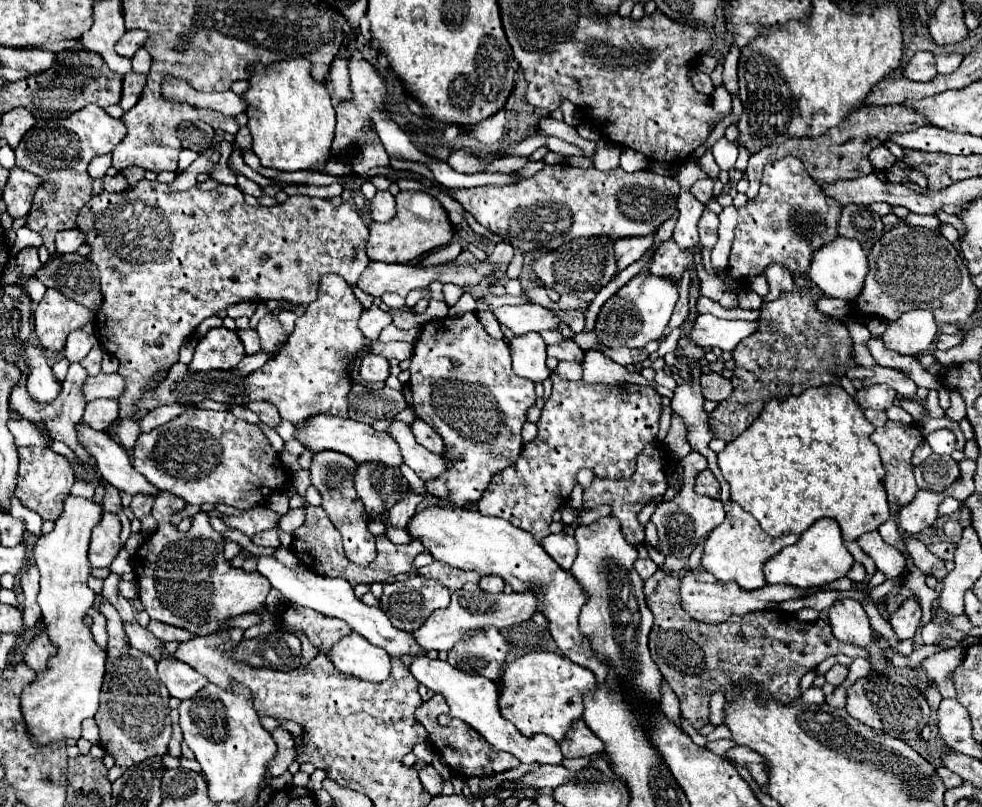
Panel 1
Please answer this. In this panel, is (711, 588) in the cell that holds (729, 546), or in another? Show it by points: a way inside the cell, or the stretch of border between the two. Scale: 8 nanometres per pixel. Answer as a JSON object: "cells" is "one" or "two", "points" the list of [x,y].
{"cells":"two","points":[[706,571],[713,574],[718,580],[736,582],[742,590],[759,590],[762,586],[766,585]]}

